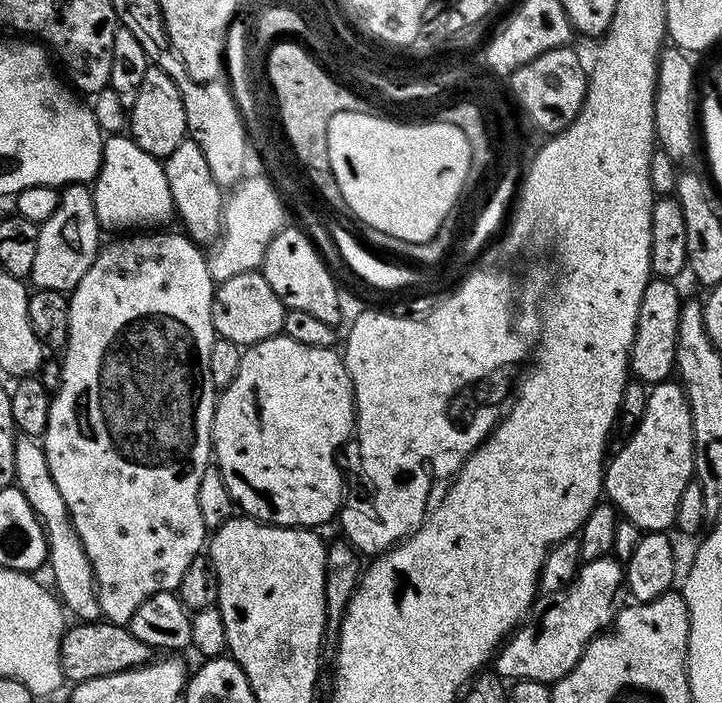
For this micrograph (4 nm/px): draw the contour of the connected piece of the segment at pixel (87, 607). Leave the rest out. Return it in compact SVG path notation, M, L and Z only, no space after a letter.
M17 435L14 442L14 484L26 494L26 502L34 510L34 514L44 527L44 536L48 539L47 567L52 567L52 580L56 583L55 595L61 605L69 613L76 615L80 622L96 622L101 619L100 599L96 597L96 575L90 566L90 558L86 558L86 550L76 533L76 527L66 506L66 498L58 490L54 482L54 474L50 474L50 462L46 462L44 445L37 437Z

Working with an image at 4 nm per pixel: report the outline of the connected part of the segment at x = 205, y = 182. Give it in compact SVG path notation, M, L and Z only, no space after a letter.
M185 138L163 161L163 166L166 182L170 186L175 215L184 219L183 231L197 244L211 245L220 235L226 196L220 184L214 180L214 174L210 174L210 166L202 150L192 139Z

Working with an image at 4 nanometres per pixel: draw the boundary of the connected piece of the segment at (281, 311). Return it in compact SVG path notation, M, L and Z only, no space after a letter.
M260 270L234 274L234 278L219 281L212 293L212 325L217 337L241 346L257 344L281 335L285 311L284 303L278 294L274 294L274 290L270 290L270 282L266 282Z

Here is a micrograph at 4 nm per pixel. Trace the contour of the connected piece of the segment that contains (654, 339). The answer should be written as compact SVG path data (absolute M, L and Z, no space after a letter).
M649 279L638 306L638 322L630 353L630 372L633 377L645 380L648 386L667 381L676 367L676 347L678 346L678 314L682 295L677 285L670 280Z

